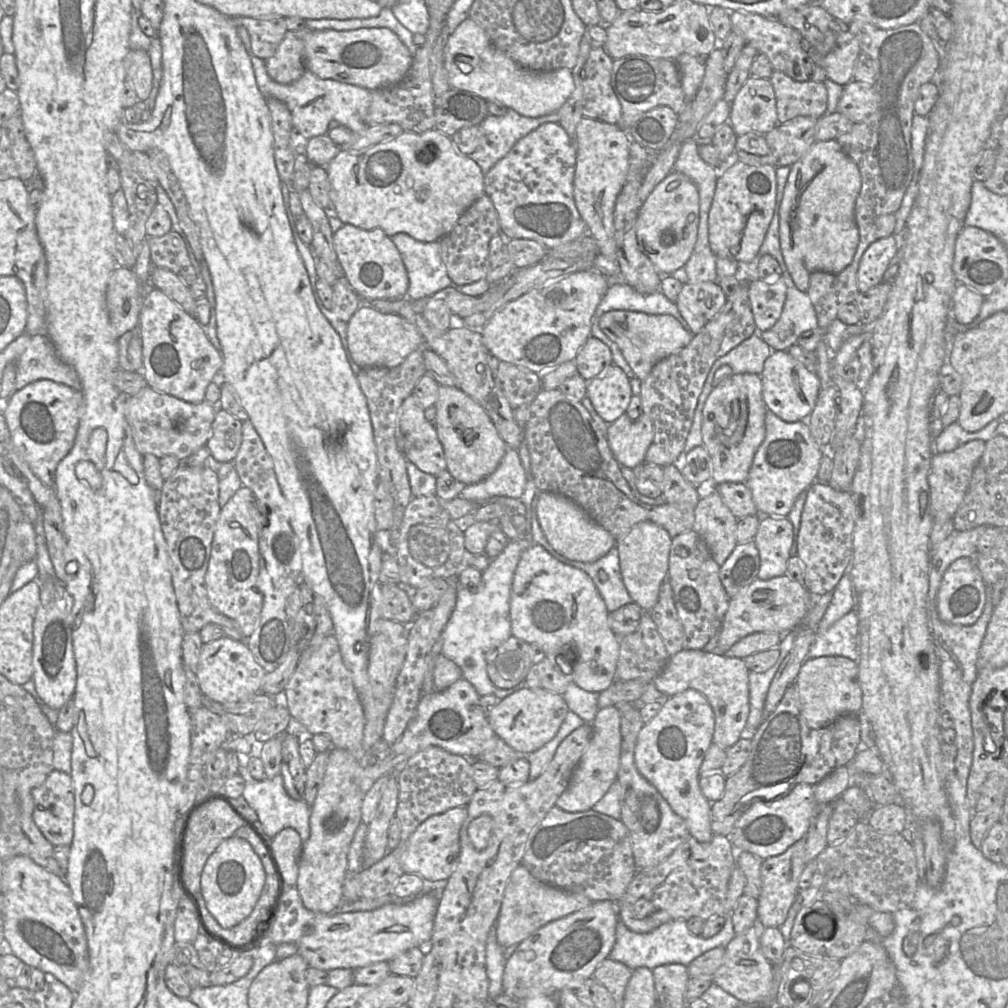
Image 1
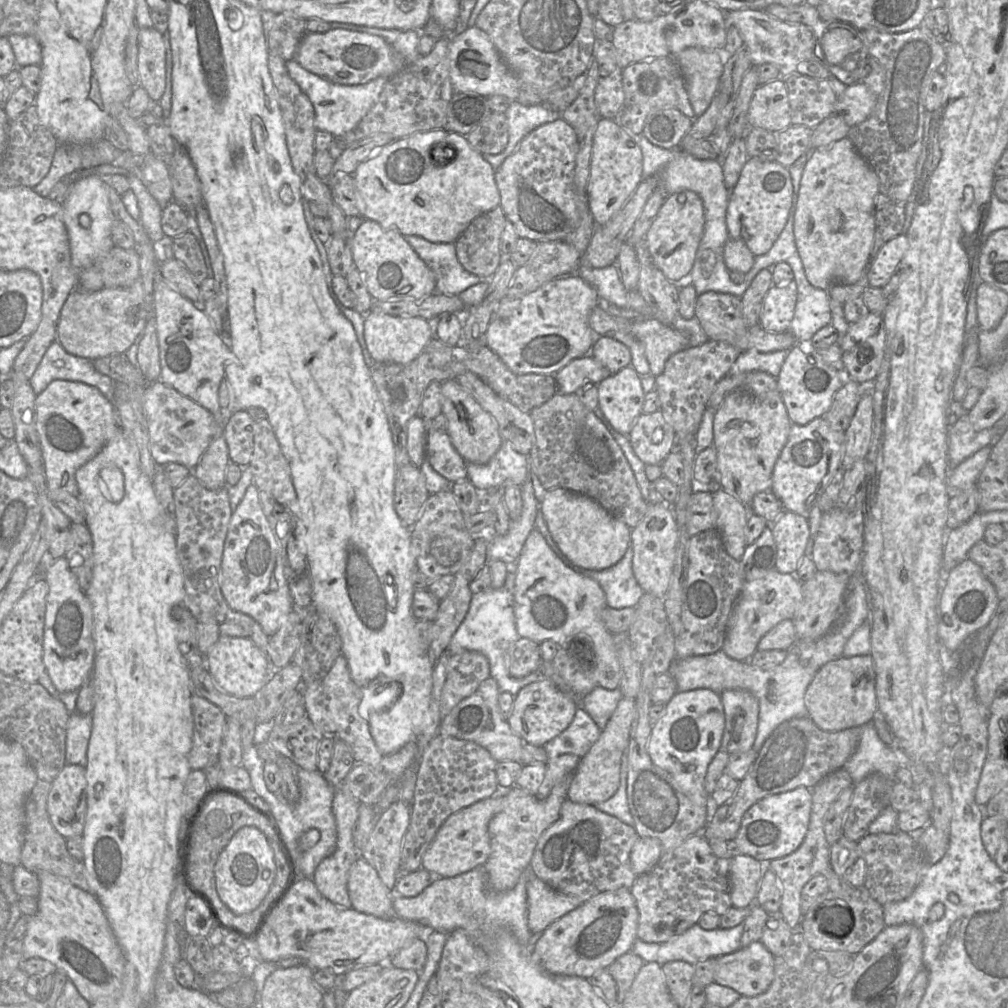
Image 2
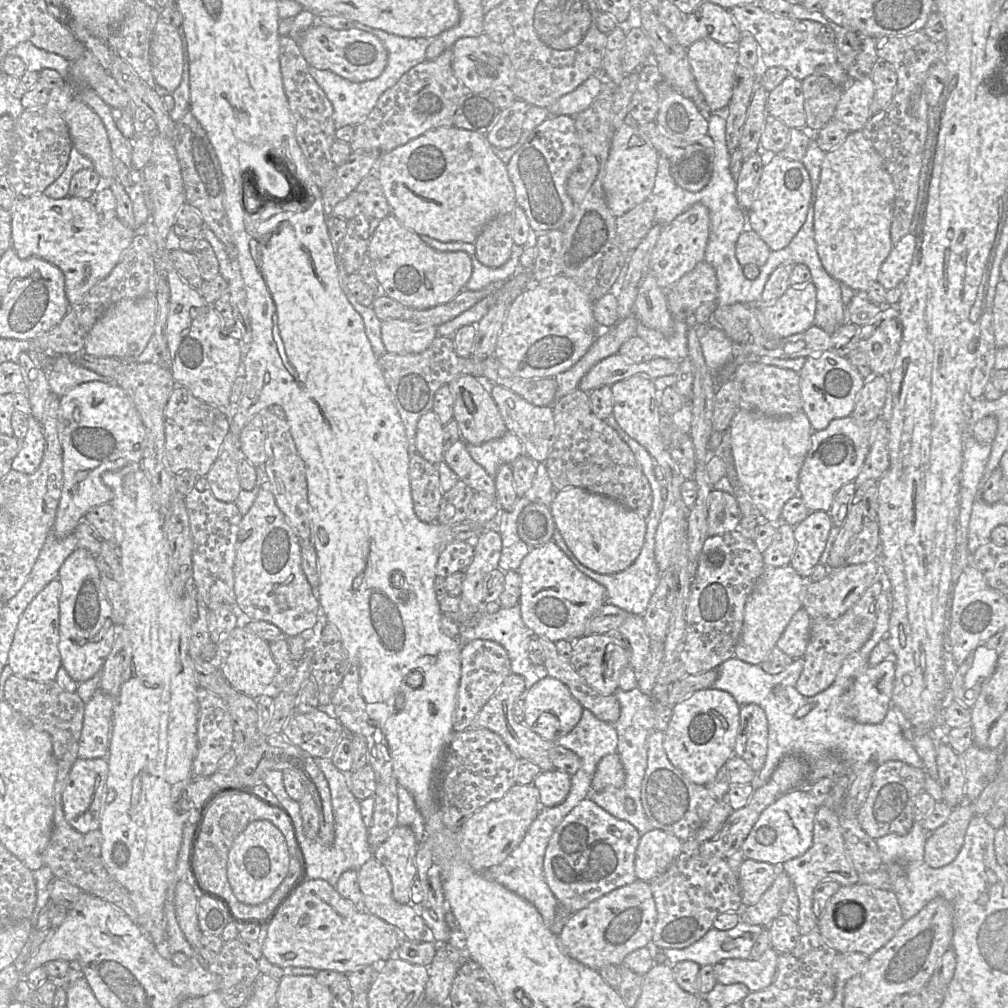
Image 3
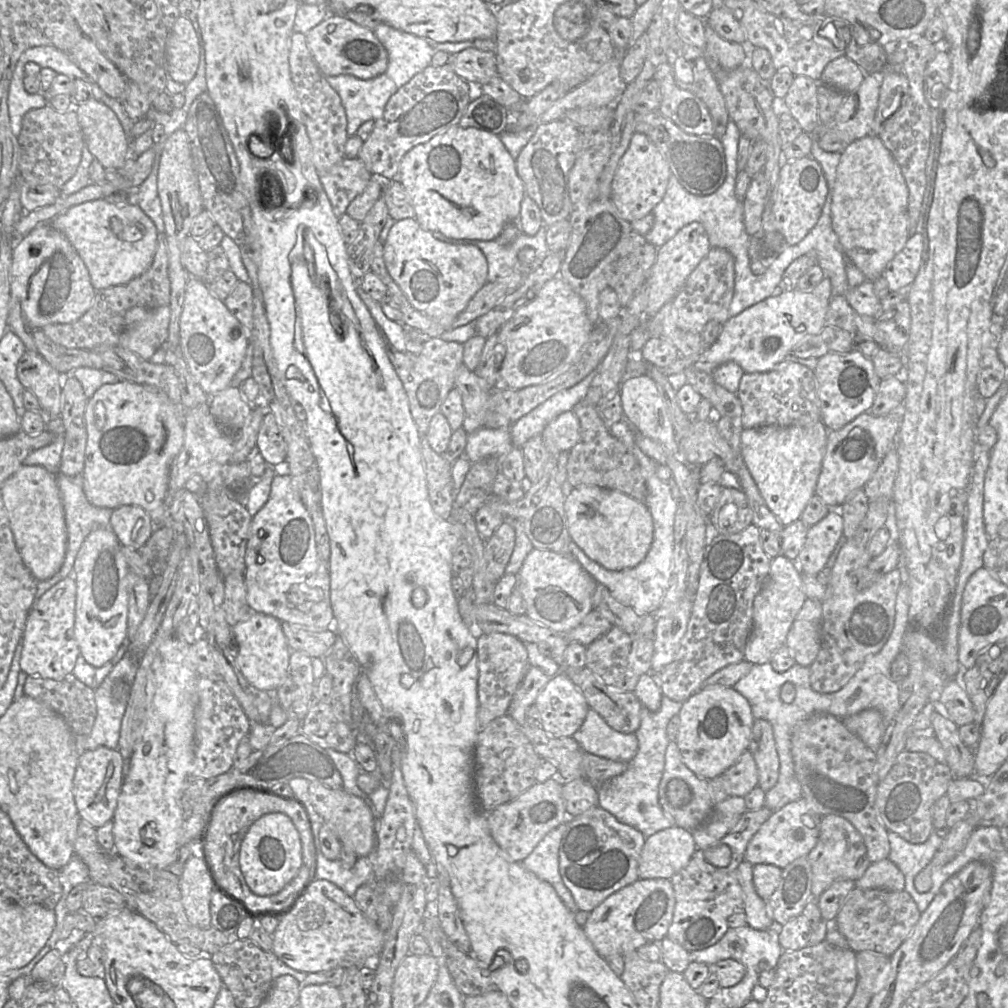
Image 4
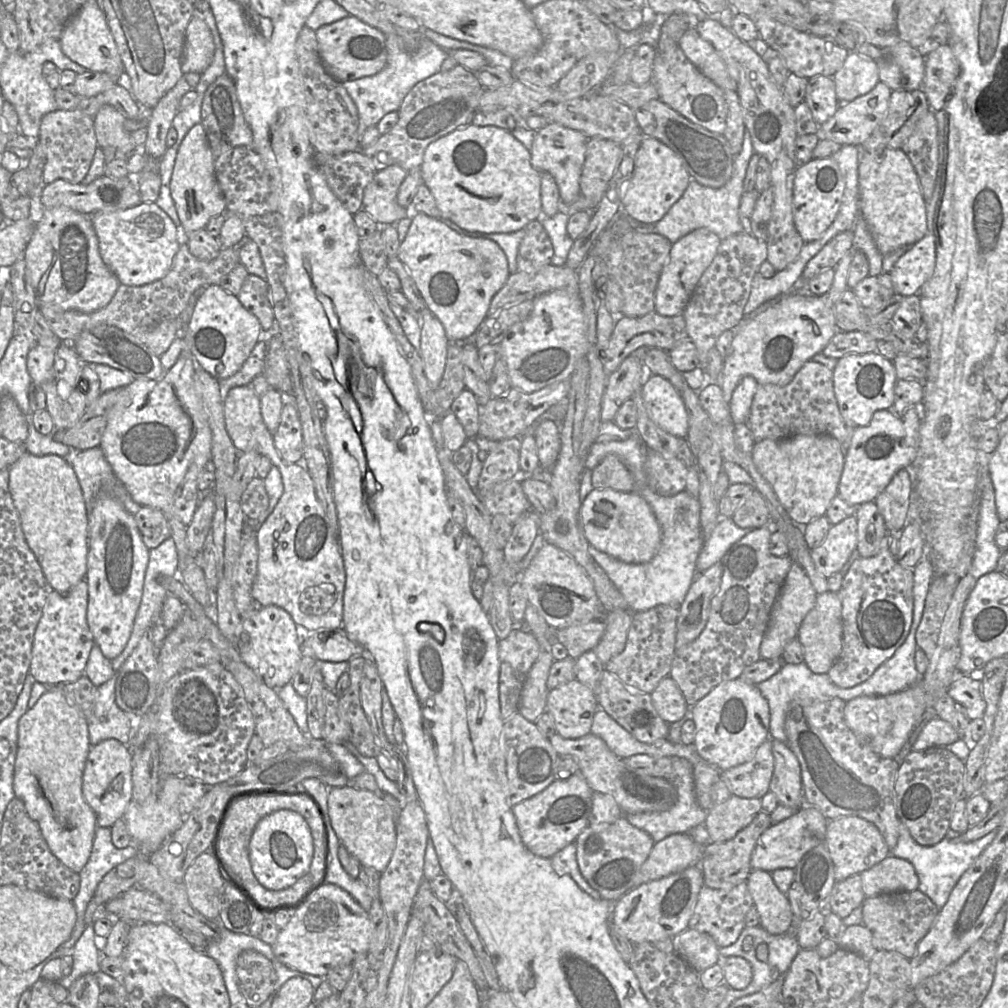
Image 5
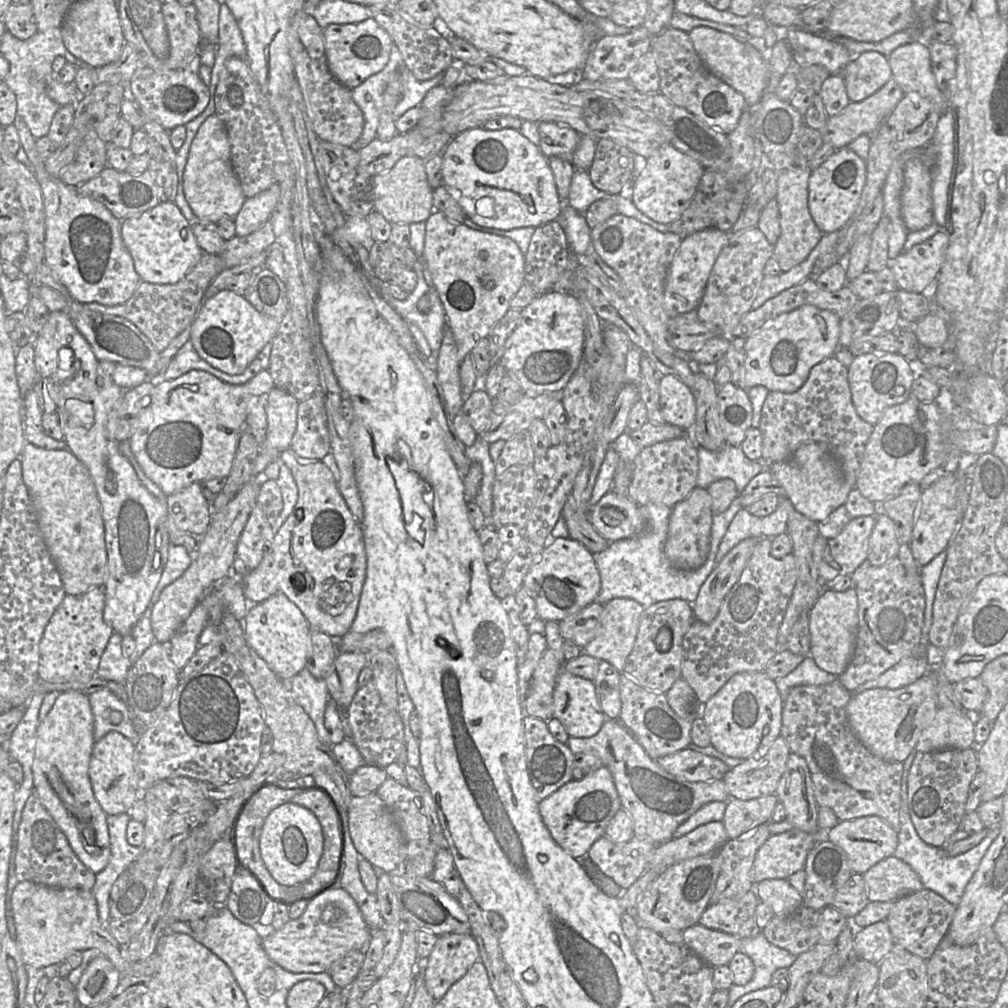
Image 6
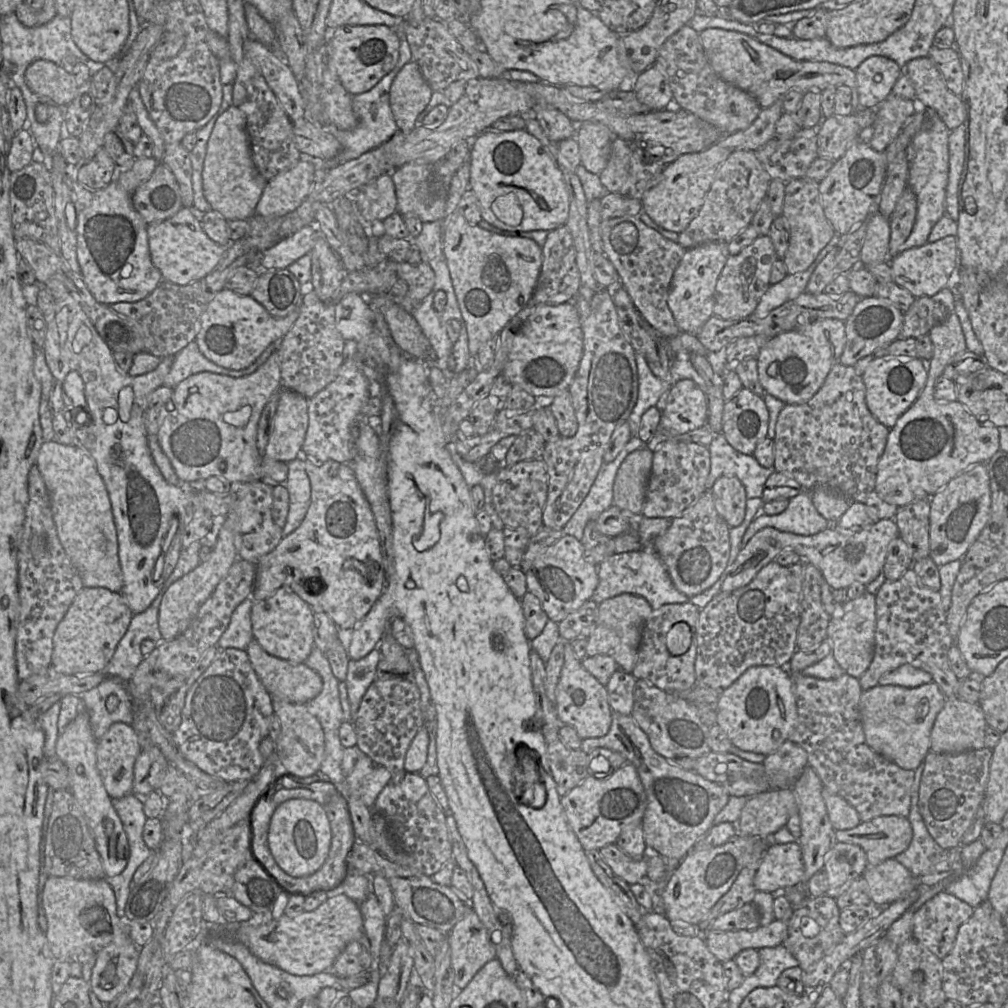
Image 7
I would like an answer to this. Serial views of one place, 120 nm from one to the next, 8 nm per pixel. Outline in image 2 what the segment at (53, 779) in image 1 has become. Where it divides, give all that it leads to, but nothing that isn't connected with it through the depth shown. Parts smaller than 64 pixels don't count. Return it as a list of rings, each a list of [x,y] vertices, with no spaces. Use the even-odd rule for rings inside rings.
[[[85,766],[63,767],[49,791],[47,811],[52,825],[64,838],[83,834],[87,813]]]

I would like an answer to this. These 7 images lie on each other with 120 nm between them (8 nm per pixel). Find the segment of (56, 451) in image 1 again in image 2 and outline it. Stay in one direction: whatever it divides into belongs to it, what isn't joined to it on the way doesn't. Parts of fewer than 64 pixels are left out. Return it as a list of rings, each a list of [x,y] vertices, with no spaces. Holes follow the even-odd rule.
[[[55,380],[36,396],[35,411],[47,486],[51,493],[77,496],[77,470],[122,431],[115,404],[94,386]]]

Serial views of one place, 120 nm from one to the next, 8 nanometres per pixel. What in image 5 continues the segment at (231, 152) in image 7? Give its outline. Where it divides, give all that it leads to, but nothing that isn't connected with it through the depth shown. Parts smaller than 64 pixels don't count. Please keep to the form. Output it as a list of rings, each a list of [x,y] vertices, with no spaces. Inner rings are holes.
[[[200,123],[189,130],[178,148],[171,175],[170,195],[182,226],[177,227],[180,245],[188,244],[190,233],[203,230],[212,218],[226,213],[226,202],[215,176],[212,151]]]

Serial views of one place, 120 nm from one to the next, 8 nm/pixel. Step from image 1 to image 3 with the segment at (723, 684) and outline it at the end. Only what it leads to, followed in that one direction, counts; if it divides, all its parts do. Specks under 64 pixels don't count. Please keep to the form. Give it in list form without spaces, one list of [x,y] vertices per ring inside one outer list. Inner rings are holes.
[[[756,704],[740,706],[740,724],[734,745],[734,756],[743,759],[757,773],[765,763],[768,747],[768,722]]]

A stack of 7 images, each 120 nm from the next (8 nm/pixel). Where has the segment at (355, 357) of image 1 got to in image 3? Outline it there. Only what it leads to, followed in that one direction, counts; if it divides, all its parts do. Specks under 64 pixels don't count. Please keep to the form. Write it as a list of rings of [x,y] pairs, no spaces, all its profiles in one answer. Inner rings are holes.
[[[399,319],[382,321],[381,339],[386,352],[407,355],[425,351],[437,336],[437,327]]]

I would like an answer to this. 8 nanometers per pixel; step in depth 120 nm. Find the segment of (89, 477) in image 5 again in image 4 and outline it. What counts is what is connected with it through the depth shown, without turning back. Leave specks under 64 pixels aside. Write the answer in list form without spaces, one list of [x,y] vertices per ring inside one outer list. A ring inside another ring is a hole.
[[[62,474],[57,475],[58,487],[60,490],[60,497],[63,504],[66,530],[67,530],[67,547],[64,562],[60,570],[51,578],[37,582],[36,598],[40,598],[45,591],[55,585],[61,579],[67,577],[72,569],[77,554],[87,536],[94,530],[109,527],[112,509],[101,508],[92,505],[83,490],[82,475],[66,476]]]

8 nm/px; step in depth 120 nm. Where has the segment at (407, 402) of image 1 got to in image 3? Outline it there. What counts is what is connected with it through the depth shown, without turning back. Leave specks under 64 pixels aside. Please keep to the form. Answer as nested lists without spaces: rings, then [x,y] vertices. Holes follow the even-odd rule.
[[[459,440],[445,449],[443,461],[461,481],[475,492],[490,499],[496,498],[495,478],[472,459],[463,440]]]

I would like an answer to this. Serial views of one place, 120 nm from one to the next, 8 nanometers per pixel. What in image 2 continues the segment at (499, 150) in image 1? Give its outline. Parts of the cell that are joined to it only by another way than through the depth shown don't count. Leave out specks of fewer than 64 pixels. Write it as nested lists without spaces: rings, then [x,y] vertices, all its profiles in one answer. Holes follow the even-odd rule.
[[[512,101],[505,111],[508,124],[508,143],[498,154],[483,154],[484,159],[496,171],[502,162],[516,149],[519,142],[535,128],[556,120],[560,113],[546,104],[522,105]]]

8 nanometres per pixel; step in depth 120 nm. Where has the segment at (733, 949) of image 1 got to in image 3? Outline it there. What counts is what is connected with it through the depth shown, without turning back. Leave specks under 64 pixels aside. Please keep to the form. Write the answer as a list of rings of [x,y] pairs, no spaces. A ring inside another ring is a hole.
[[[771,947],[757,960],[724,959],[713,966],[718,983],[743,983],[751,992],[768,988],[775,979],[779,954]]]

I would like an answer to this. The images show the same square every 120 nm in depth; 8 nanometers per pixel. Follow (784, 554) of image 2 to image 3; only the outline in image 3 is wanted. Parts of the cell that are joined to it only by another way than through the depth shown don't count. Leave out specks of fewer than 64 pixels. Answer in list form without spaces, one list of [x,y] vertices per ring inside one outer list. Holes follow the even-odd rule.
[[[811,511],[798,525],[794,526],[796,547],[792,554],[791,565],[804,579],[807,579],[826,548],[833,527],[828,511]]]

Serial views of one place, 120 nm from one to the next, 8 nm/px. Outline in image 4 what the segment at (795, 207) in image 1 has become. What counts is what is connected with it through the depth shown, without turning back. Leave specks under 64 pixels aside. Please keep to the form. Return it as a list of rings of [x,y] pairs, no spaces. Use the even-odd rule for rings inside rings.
[[[873,133],[849,143],[841,152],[831,203],[832,228],[847,260],[874,281],[911,236],[908,188],[891,152]]]

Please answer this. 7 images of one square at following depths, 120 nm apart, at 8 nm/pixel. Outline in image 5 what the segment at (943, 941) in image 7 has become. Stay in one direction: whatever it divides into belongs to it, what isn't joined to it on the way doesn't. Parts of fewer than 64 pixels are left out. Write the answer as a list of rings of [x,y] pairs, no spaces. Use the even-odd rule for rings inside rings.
[[[919,890],[883,893],[866,897],[861,905],[863,920],[872,933],[872,943],[877,950],[896,951],[911,959],[920,940],[931,928],[939,908]]]

